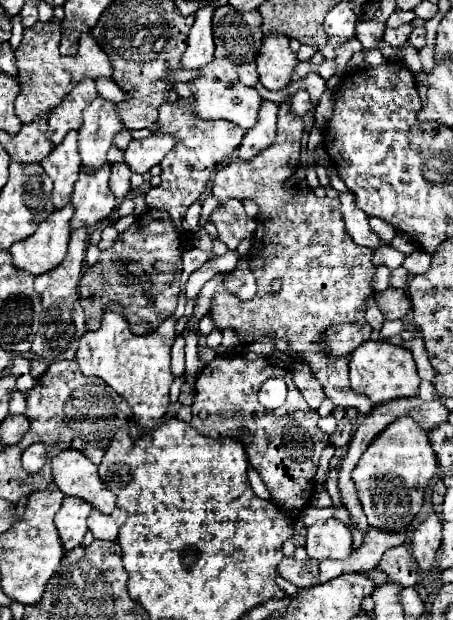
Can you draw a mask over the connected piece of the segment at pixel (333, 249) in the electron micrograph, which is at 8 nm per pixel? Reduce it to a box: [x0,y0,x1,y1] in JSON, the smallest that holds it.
[212,100,376,414]

